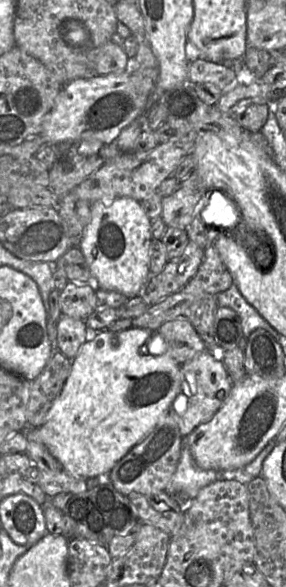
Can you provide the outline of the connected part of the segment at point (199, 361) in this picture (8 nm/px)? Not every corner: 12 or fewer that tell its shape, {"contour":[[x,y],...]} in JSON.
{"contour":[[209,349],[181,365],[171,405],[183,437],[227,401],[232,381]]}

